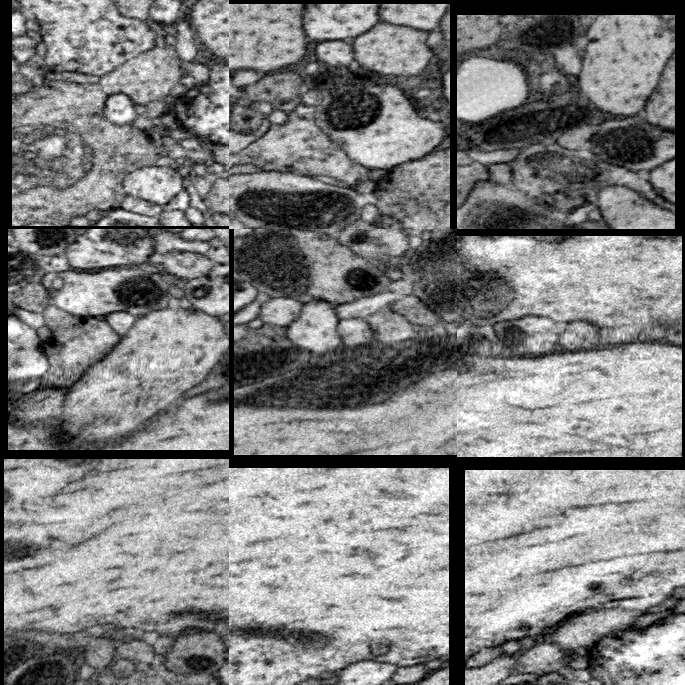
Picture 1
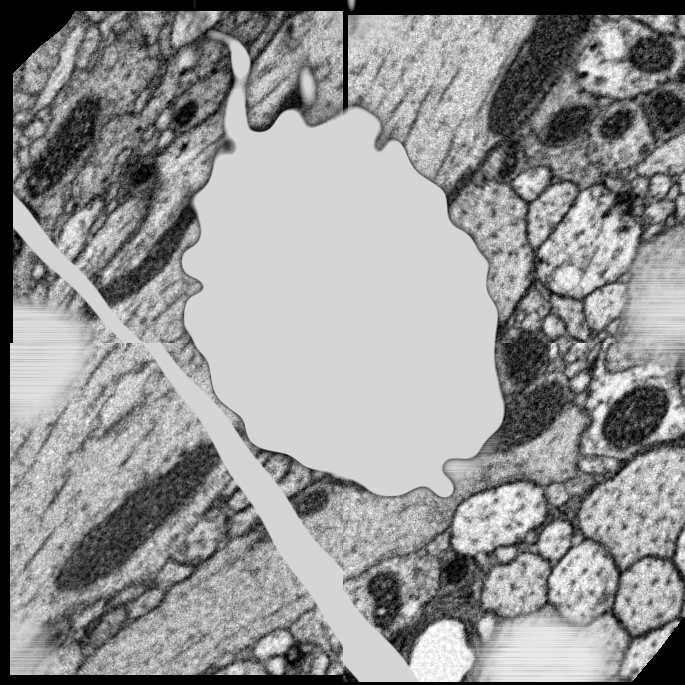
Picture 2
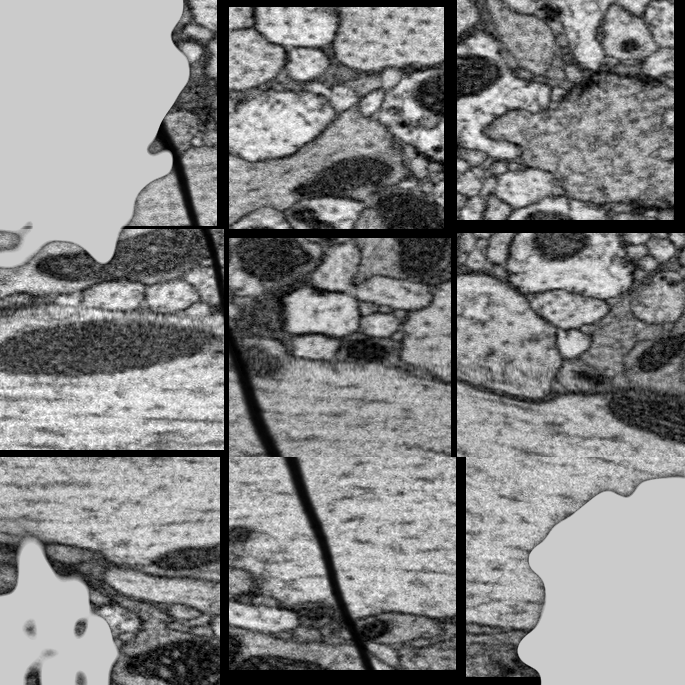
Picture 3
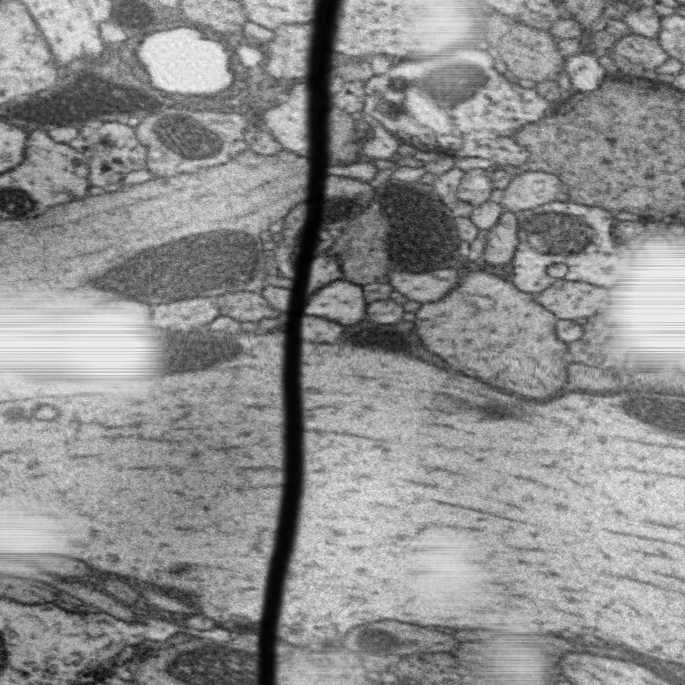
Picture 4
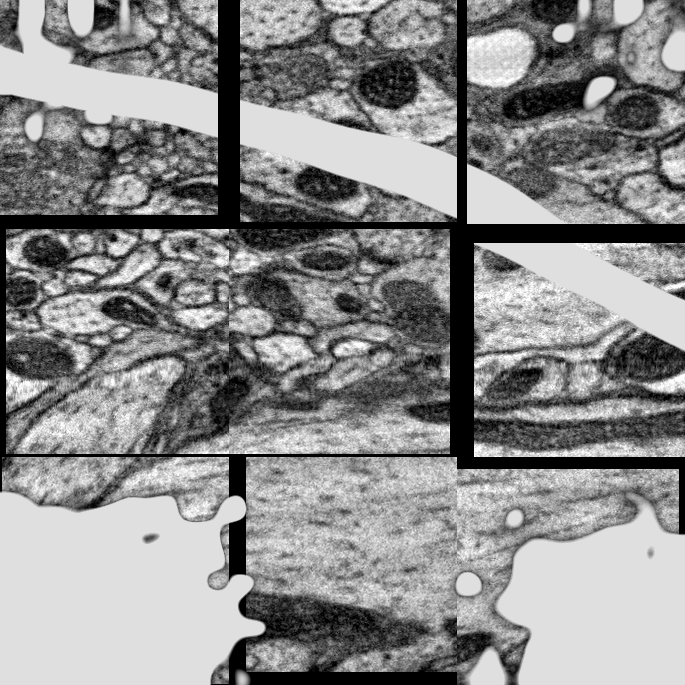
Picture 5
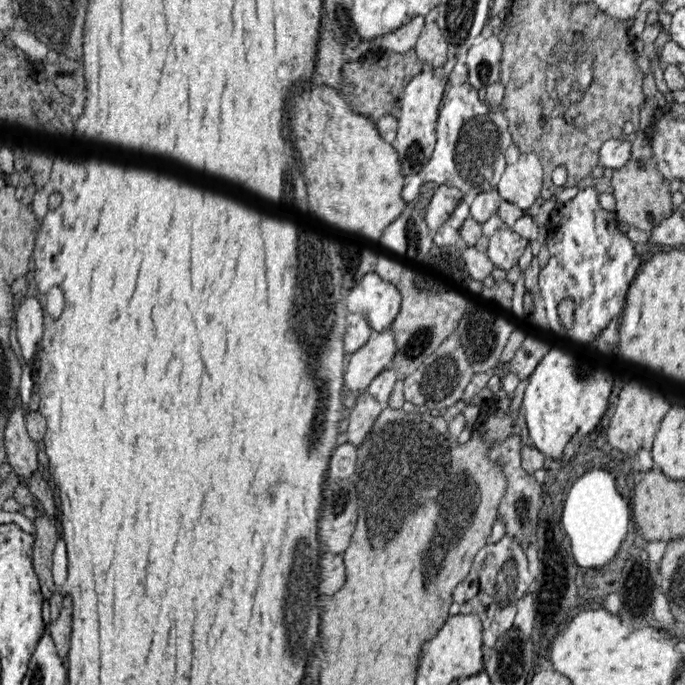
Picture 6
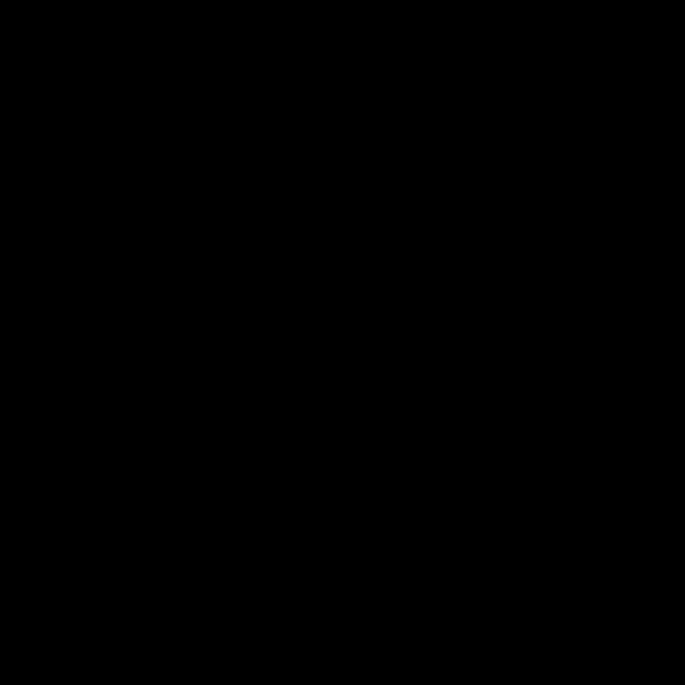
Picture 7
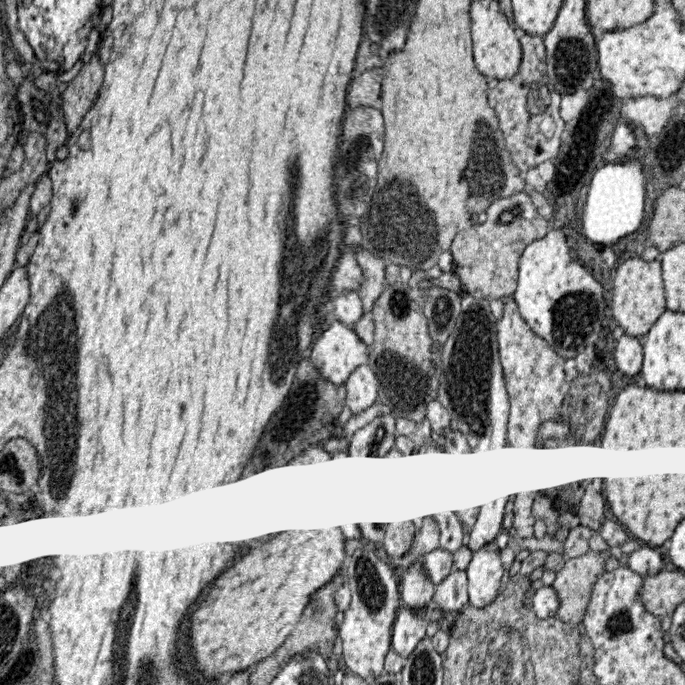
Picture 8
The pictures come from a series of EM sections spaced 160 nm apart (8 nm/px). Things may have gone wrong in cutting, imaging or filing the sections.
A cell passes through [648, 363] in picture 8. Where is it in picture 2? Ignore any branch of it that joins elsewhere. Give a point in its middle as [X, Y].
[582, 585]

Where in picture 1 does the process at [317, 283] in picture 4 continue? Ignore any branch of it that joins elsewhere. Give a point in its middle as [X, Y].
[389, 327]

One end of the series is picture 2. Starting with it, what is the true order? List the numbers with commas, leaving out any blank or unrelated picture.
2, 3, 4, 6, 1, 8, 5

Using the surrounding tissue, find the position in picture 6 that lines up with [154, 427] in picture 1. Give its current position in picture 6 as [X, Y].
[274, 161]

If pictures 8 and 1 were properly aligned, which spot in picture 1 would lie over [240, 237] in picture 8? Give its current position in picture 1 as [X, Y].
[430, 447]

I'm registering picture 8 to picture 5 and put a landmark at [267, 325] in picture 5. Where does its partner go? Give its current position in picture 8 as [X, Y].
[361, 377]

